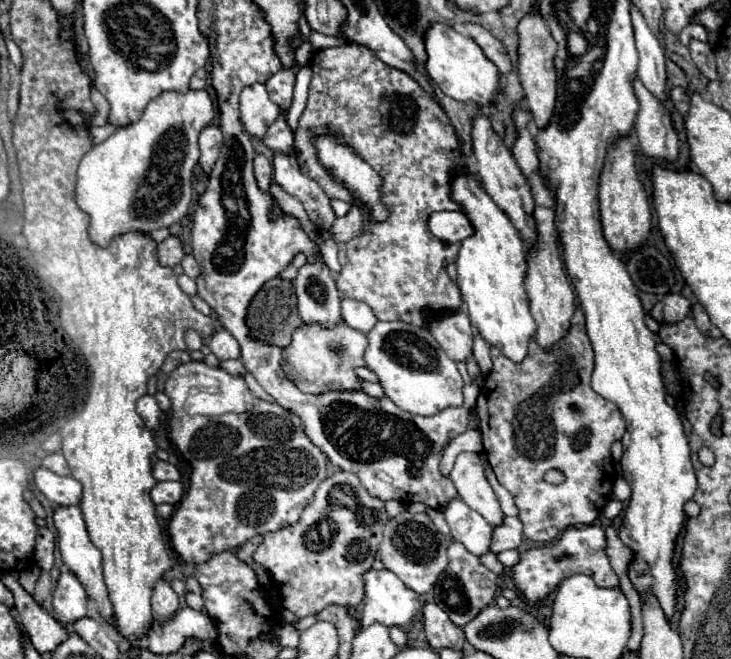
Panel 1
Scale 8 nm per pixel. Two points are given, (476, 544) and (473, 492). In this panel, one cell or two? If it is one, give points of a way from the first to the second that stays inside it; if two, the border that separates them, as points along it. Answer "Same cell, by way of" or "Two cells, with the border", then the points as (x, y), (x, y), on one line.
Two cells, with the border (458, 497), (471, 510), (478, 512), (494, 527)

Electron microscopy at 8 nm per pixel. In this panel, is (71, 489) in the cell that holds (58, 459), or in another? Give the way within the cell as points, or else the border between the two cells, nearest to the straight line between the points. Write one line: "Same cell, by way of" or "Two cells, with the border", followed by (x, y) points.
Two cells, with the border (43, 466), (51, 470), (51, 472), (59, 474), (59, 476), (70, 475)

